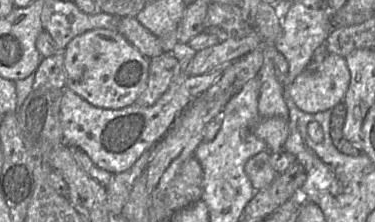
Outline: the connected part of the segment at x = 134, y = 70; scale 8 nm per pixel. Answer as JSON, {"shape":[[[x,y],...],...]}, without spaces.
{"shape":[[[99,28],[74,37],[63,51],[66,87],[103,109],[122,109],[134,104],[146,87],[149,59],[118,31]]]}

